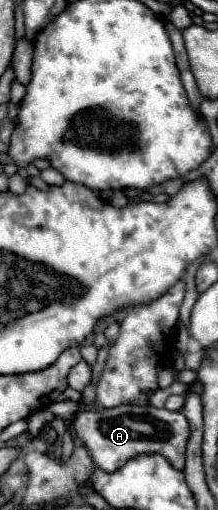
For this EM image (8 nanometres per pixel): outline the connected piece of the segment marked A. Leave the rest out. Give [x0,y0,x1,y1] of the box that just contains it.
[72,406,190,472]

